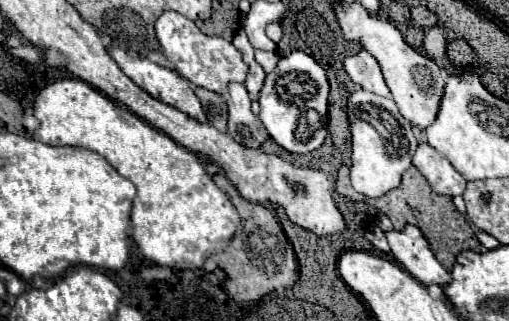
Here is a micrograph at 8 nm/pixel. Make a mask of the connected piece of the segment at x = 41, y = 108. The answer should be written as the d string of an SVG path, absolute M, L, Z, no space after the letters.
M61 78L47 84L35 98L33 116L41 122L33 134L35 140L51 144L51 146L89 148L101 154L119 174L123 174L135 184L137 196L135 196L133 212L131 212L131 228L133 228L133 240L139 252L147 260L159 266L169 266L169 268L179 268L179 270L201 268L203 260L209 254L221 252L233 238L235 230L241 226L241 218L235 206L231 206L229 198L213 184L211 176L205 174L195 152L185 150L165 132L157 130L155 126L149 126L143 118L133 114L127 106L117 104L115 100L107 98L103 92L89 86L87 82L79 78Z

